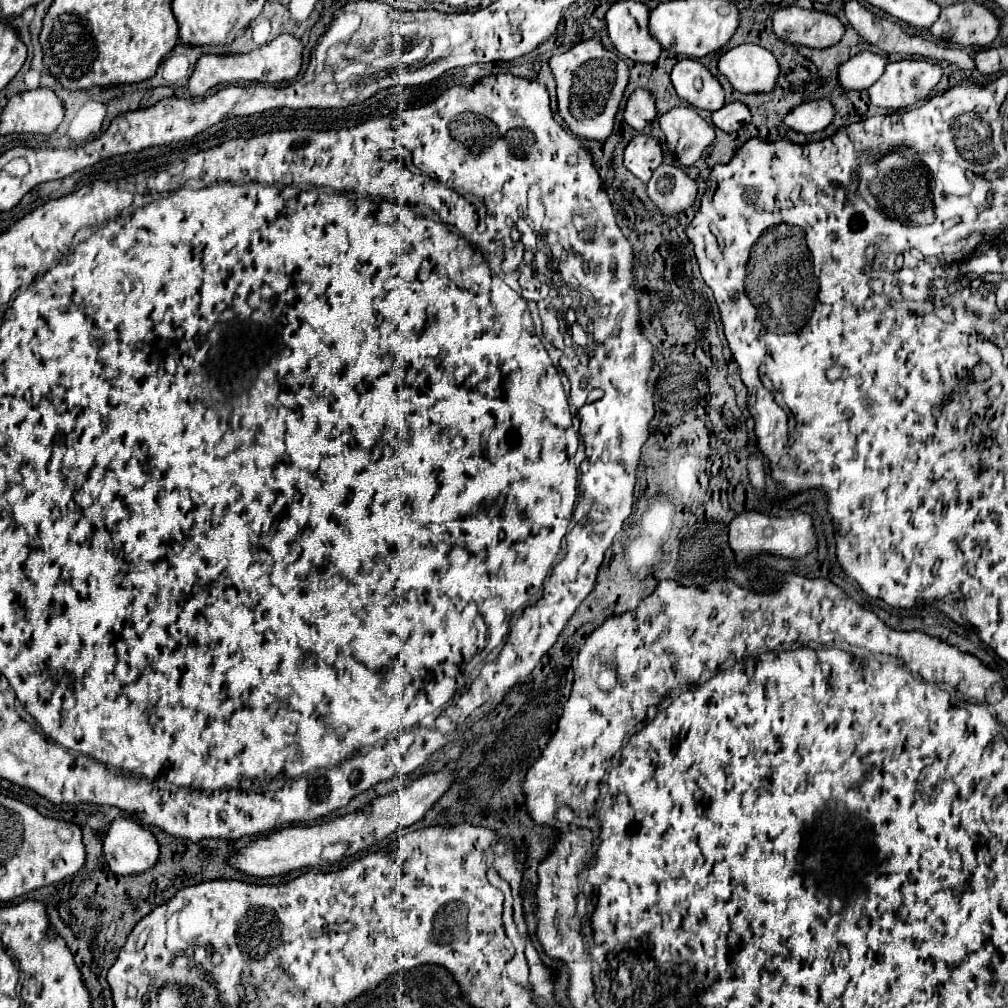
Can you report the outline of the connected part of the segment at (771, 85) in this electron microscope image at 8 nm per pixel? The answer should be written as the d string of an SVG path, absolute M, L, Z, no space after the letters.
M737 45L719 57L719 71L739 93L769 93L775 89L779 65L771 51L759 45Z

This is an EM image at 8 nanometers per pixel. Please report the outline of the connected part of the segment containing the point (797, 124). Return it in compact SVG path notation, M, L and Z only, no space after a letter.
M807 101L785 115L785 123L799 133L821 131L831 121L833 121L833 109L829 101Z

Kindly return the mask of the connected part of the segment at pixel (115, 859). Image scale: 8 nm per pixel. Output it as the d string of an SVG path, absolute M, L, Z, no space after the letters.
M115 819L103 841L103 855L115 875L137 875L155 867L159 845L153 833L131 819Z

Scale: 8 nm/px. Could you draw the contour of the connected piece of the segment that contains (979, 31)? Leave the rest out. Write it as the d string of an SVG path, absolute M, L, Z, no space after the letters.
M967 1L941 9L929 31L935 39L947 39L965 49L987 47L997 37L999 21L989 7Z

